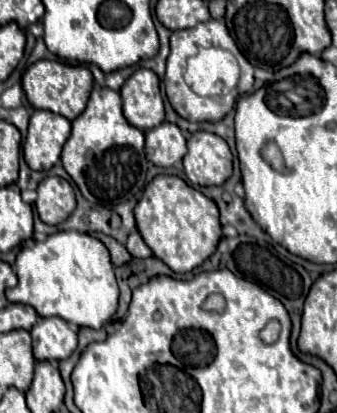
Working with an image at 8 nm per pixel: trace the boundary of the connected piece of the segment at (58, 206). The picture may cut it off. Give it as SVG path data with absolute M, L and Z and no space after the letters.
M49 176L37 188L35 208L45 224L61 224L75 210L75 192L63 178Z

